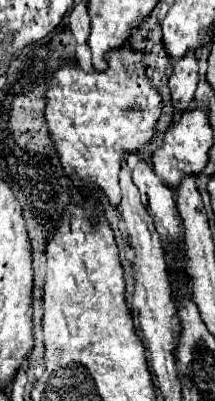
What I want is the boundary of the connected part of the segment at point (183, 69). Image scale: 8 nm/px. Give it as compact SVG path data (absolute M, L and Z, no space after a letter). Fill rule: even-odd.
M194 49L188 51L184 57L176 59L172 65L172 75L168 79L168 87L172 93L174 111L186 111L194 99L198 83L198 59Z

